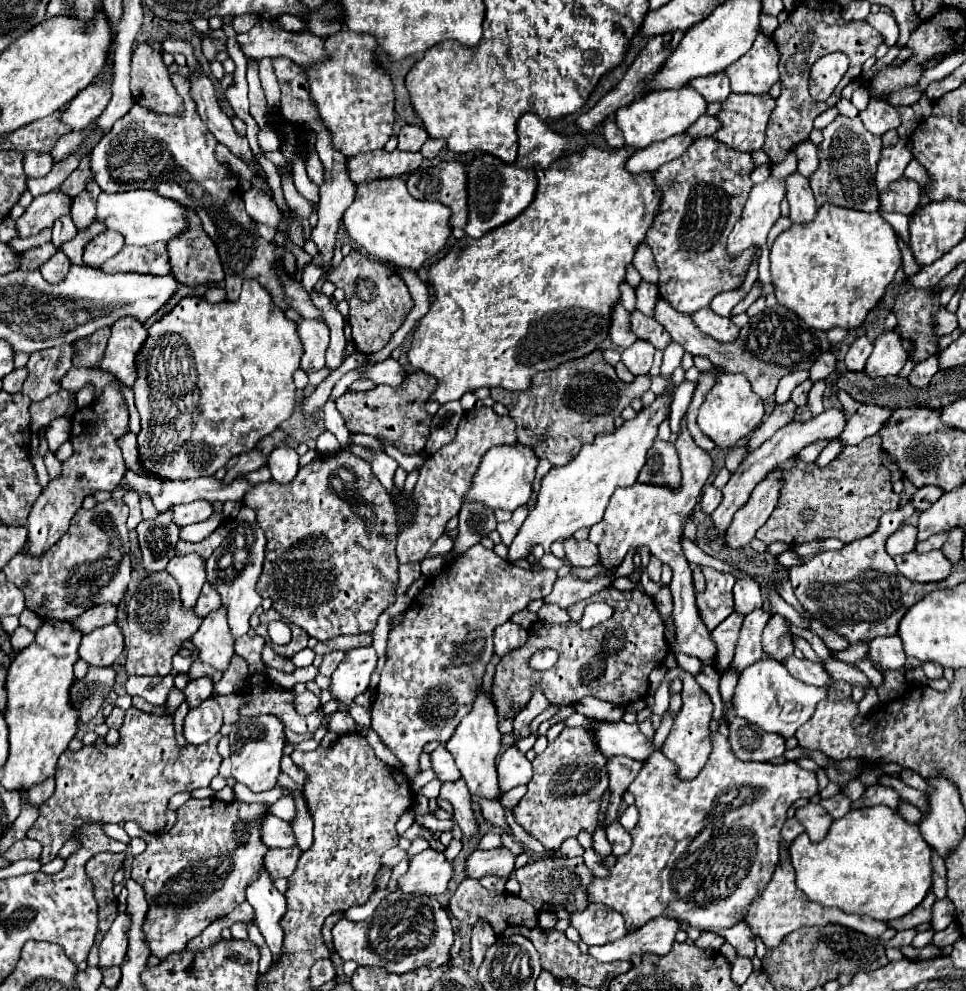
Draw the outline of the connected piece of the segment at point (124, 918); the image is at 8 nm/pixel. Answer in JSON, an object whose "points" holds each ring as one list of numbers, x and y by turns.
{"points":[[119,913,99,945,99,959,101,959,99,967,111,967,123,963,123,957,127,953,127,929,129,929,129,913]]}

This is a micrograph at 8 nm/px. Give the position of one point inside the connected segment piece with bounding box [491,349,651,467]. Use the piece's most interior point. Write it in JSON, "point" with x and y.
{"point":[569,405]}

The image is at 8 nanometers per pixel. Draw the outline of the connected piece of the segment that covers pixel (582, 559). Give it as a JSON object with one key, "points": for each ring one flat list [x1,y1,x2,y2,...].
{"points":[[569,537,567,541,563,541,563,547,565,547,565,559,571,565,591,567,599,563,599,551,591,541,575,541,573,537]]}

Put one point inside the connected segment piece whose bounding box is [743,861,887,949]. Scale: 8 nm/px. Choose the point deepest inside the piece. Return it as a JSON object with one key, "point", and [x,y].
{"point":[782,908]}

